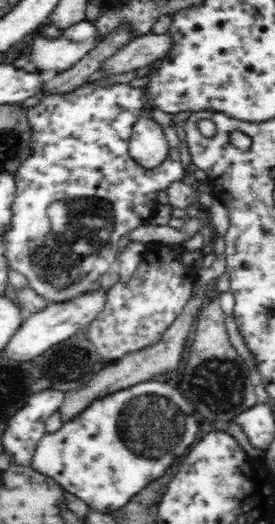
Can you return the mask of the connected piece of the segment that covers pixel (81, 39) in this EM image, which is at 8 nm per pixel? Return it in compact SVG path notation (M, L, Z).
M91 20L71 24L58 38L45 37L39 30L28 38L26 50L39 70L67 70L95 49L103 37Z

